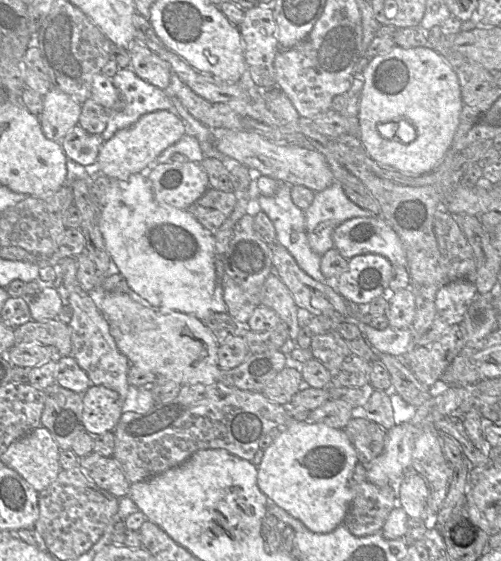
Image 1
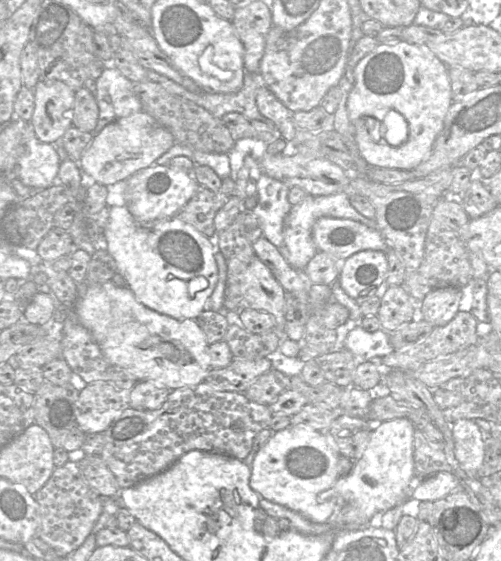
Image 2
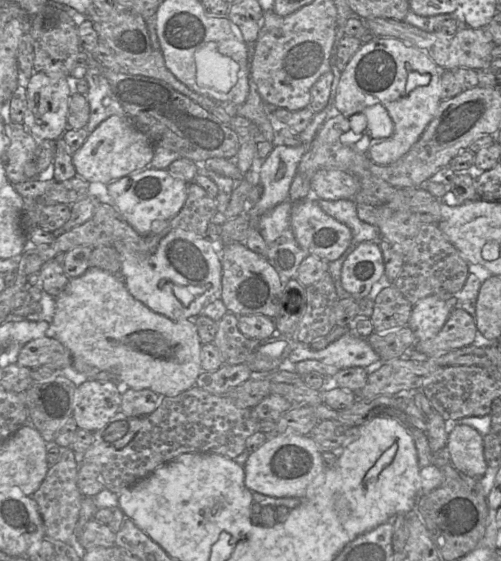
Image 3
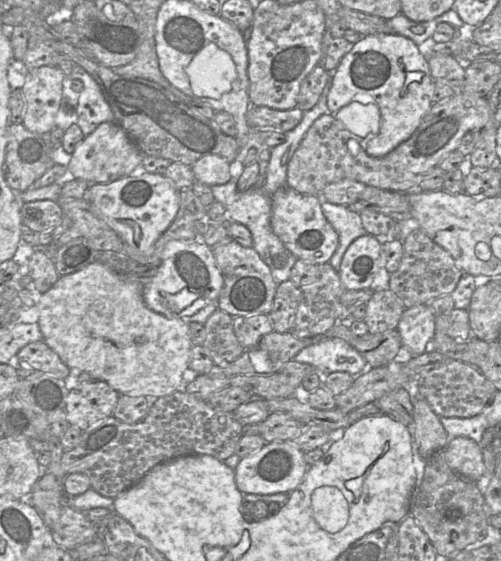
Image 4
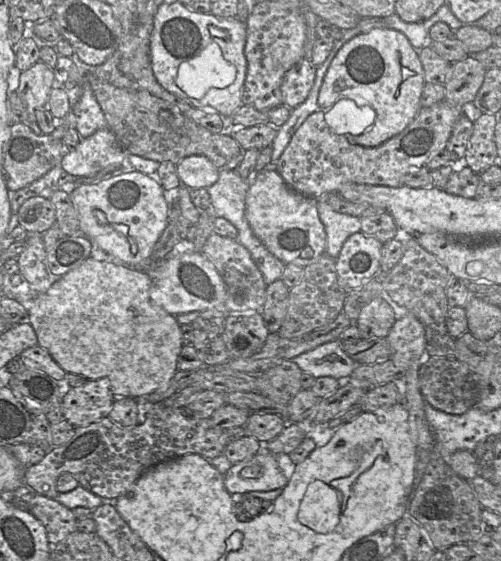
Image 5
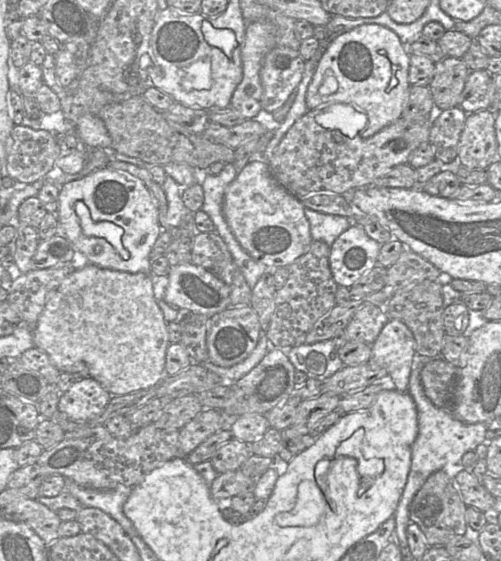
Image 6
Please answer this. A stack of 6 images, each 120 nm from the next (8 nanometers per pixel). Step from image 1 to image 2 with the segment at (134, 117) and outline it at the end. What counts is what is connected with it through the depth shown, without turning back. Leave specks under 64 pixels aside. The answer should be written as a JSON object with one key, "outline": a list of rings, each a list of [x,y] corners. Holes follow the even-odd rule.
{"outline":[[[106,66],[96,79],[97,91],[94,95],[99,108],[94,137],[108,124],[142,111],[140,99],[134,92],[133,82],[128,80],[113,66]]]}

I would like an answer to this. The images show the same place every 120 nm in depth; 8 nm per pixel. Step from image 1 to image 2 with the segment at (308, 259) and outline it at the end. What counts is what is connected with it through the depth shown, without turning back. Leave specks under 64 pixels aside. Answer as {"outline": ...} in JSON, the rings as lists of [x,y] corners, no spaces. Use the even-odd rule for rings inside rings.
{"outline":[[[261,173],[256,189],[258,202],[251,211],[262,223],[263,236],[280,248],[284,246],[284,222],[292,207],[288,200],[290,187]]]}

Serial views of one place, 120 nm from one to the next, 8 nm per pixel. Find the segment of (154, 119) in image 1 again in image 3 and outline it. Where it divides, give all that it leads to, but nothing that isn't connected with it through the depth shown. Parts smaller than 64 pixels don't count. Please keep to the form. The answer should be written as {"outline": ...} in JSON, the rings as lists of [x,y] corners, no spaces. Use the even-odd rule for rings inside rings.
{"outline":[[[110,116],[90,133],[81,148],[71,155],[77,176],[90,183],[109,184],[124,178],[135,171],[140,171],[150,165],[154,156],[155,147],[148,137],[139,131],[131,120],[123,116]]]}

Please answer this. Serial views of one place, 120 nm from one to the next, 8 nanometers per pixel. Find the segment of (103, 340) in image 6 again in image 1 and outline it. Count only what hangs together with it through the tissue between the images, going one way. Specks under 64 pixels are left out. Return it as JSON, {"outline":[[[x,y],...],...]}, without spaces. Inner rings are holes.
{"outline":[[[104,293],[98,296],[98,307],[108,321],[118,349],[131,365],[171,379],[181,386],[218,381],[219,344],[211,330],[198,318],[181,312],[161,313],[154,307],[135,302],[128,293]]]}

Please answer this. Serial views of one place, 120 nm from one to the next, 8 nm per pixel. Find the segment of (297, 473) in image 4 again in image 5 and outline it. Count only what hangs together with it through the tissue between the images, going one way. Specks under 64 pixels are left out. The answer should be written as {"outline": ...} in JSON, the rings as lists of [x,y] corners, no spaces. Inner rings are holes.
{"outline":[[[263,449],[260,453],[233,464],[224,474],[224,486],[230,494],[283,489],[289,479],[281,472],[274,455]]]}

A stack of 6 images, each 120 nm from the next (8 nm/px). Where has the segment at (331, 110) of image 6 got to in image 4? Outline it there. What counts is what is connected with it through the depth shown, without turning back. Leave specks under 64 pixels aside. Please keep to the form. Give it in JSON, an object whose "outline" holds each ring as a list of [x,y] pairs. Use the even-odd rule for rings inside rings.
{"outline":[[[354,101],[332,114],[346,130],[361,138],[370,133],[377,135],[379,132],[380,110],[376,104],[362,104]]]}

